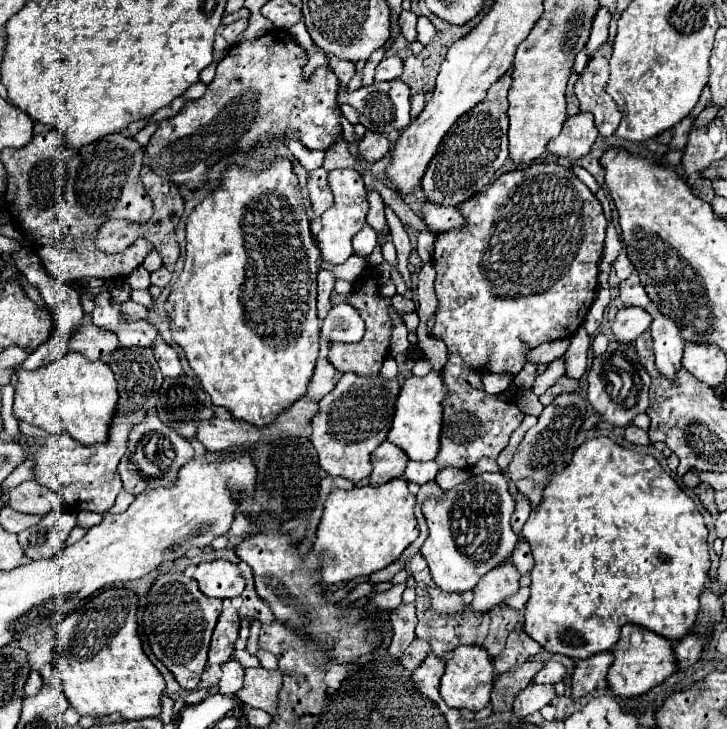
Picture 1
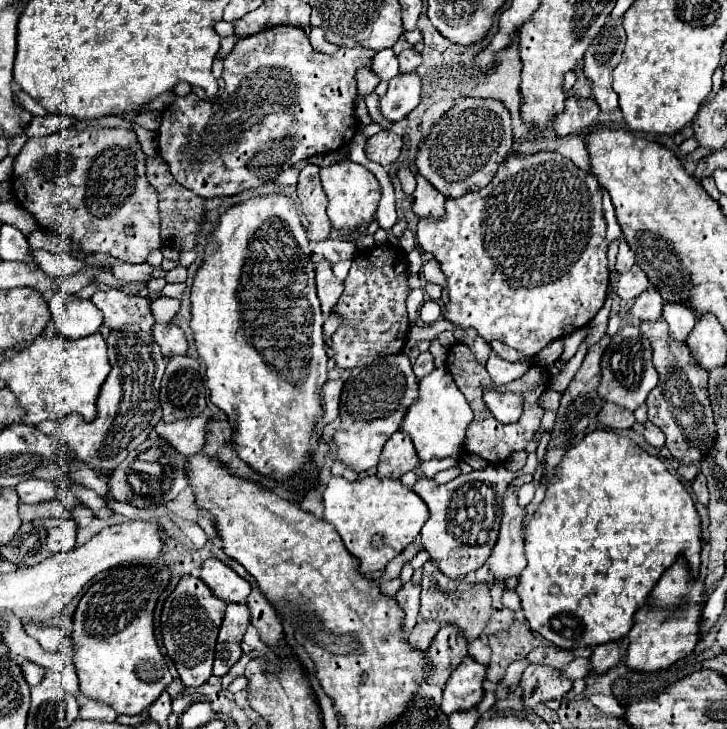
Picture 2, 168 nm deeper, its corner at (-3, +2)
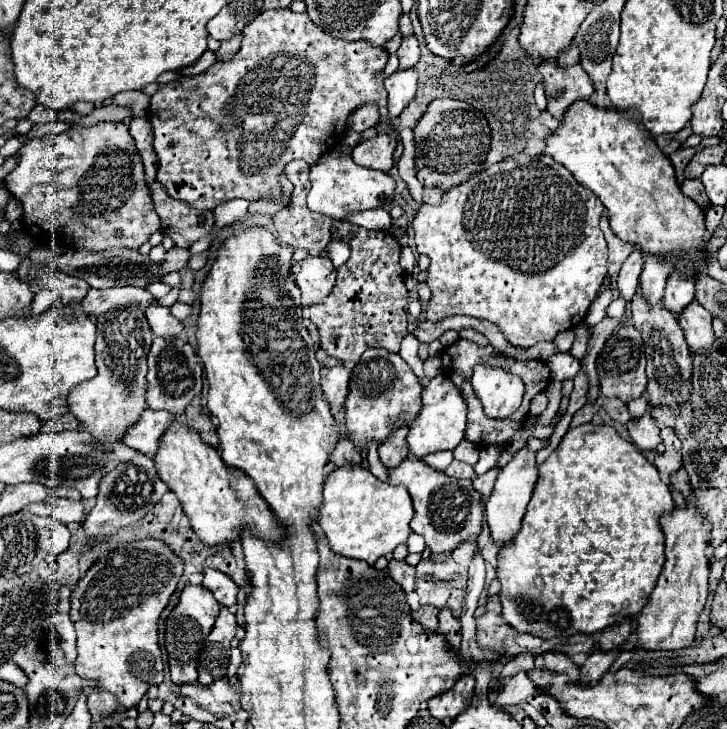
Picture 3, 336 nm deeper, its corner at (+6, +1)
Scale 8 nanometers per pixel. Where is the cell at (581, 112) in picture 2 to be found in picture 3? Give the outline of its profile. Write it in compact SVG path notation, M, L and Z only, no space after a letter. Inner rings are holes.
M539 64L539 72L541 72L541 82L545 86L545 94L547 94L547 112L557 118L563 120L565 110L575 102L575 100L587 100L595 88L593 82L589 80L587 72L581 68L581 64L575 66L559 66L557 64Z

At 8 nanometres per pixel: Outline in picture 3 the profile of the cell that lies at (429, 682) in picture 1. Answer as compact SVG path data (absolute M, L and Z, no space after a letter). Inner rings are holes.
M447 606L441 608L441 612L439 612L439 628L437 628L437 632L447 638L451 648L459 650L459 646L461 646L461 624L459 624L457 618L453 618L451 608L447 608Z

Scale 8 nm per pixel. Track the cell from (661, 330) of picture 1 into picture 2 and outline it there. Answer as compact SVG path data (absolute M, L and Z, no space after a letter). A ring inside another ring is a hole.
M666 303L662 319L670 325L670 339L684 343L696 325L696 315L682 303Z

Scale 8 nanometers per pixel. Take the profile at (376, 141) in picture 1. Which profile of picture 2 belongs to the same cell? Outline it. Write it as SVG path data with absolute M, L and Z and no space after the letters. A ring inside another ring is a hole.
M382 129L374 137L366 139L366 155L370 161L378 165L394 163L400 157L400 149L402 149L402 137L388 129Z

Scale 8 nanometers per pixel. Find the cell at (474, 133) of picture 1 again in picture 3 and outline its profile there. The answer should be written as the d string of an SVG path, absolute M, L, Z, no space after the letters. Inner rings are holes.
M439 98L427 106L427 112L415 124L413 140L415 172L421 184L449 190L469 180L471 174L479 172L489 152L491 130L485 116L471 104L453 98Z

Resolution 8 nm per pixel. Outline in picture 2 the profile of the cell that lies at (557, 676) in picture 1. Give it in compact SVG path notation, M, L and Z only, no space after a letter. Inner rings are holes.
M576 657L576 659L574 659L572 663L568 663L560 673L562 673L562 677L566 677L566 679L582 679L582 677L586 677L588 671L590 671L588 659Z

